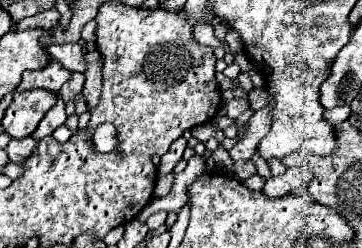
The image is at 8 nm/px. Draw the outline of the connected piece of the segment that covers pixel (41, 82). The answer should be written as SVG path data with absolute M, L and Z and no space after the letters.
M53 60L53 64L49 64L49 68L43 68L43 72L25 72L21 88L17 88L17 92L43 88L43 90L49 90L53 94L59 94L61 86L69 78L71 78L71 72L65 70L57 60Z

